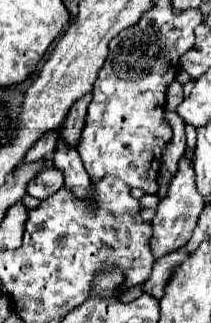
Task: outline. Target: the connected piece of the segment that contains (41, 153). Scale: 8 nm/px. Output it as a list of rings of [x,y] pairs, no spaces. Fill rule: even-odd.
[[[46,132],[46,136],[42,136],[42,140],[38,140],[38,144],[34,144],[34,148],[30,148],[30,152],[26,154],[26,160],[22,162],[36,162],[36,160],[44,160],[54,152],[56,146],[56,138],[58,134],[50,134]]]

